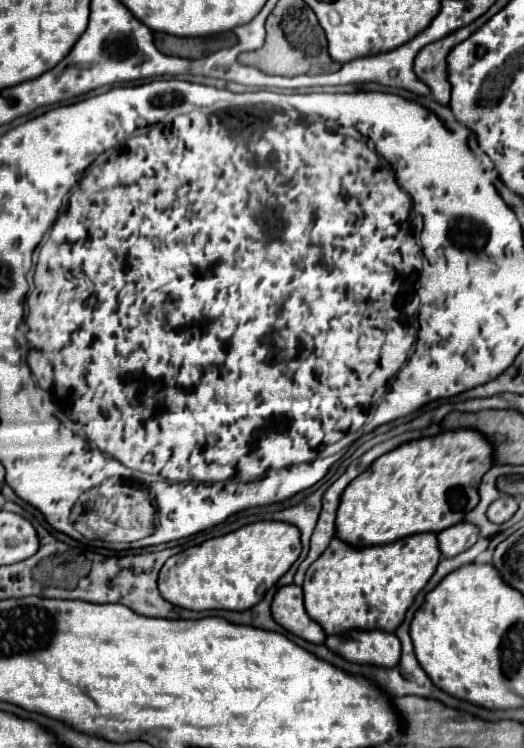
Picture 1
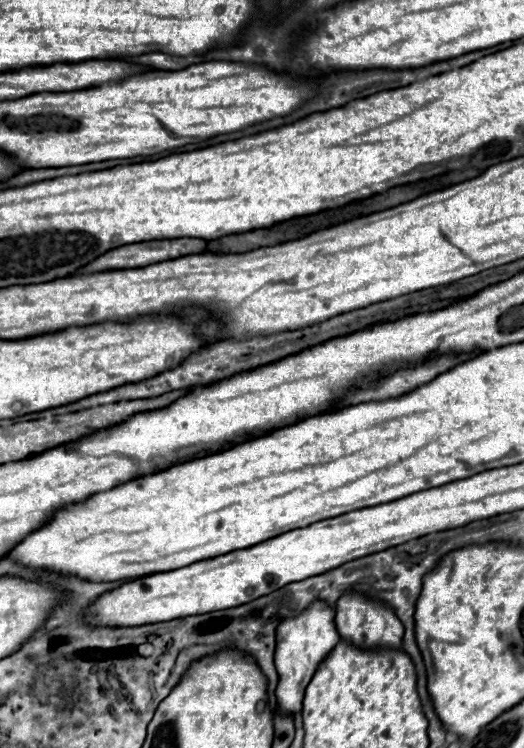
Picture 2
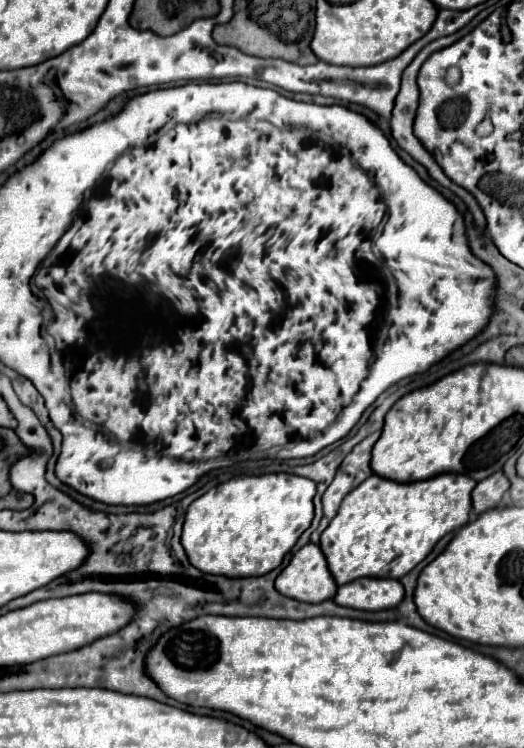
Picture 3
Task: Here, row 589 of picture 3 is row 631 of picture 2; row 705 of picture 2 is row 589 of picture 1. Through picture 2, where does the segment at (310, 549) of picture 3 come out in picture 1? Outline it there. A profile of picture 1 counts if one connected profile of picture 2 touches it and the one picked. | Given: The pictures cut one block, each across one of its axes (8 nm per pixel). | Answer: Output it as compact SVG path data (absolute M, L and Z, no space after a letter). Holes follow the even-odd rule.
M288 584L276 592L276 596L272 600L272 616L288 632L292 632L308 642L320 644L326 640L326 632L320 628L320 624L310 620L306 608L304 608L304 596L302 596L300 586Z

